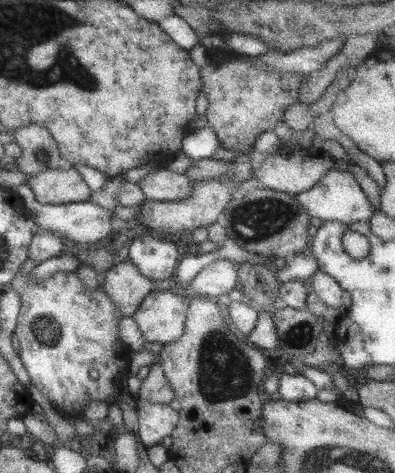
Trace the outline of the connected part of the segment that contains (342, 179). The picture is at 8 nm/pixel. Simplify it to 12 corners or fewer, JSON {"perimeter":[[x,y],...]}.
{"perimeter":[[332,168],[295,194],[322,222],[368,222],[372,210],[354,176]]}

